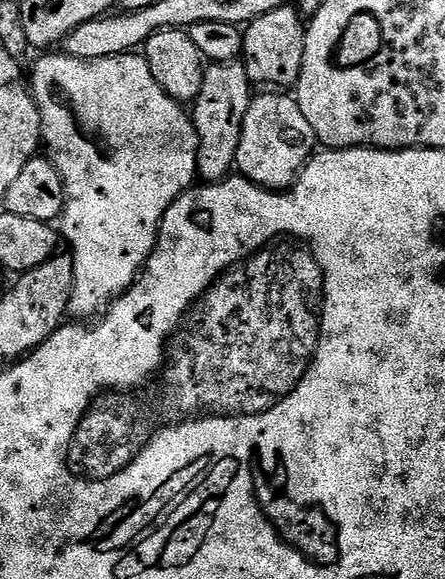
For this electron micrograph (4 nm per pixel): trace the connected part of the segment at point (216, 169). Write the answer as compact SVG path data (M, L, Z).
M214 63L204 75L204 87L192 105L194 130L198 132L198 177L203 182L224 181L238 159L244 115L252 100L250 76L242 63Z

